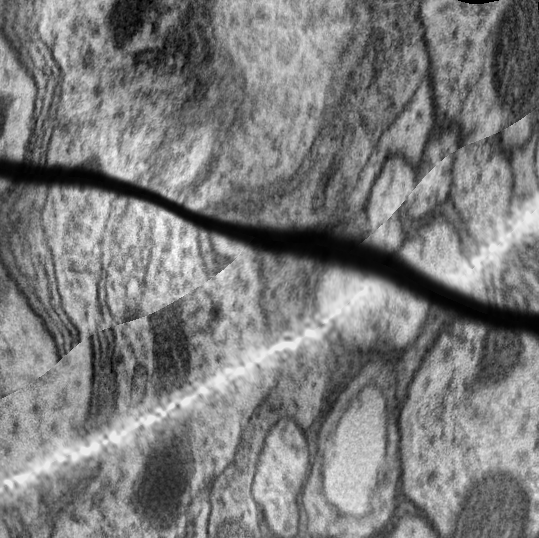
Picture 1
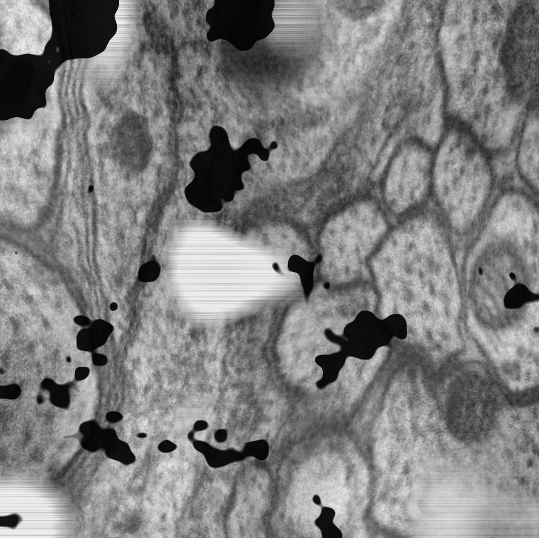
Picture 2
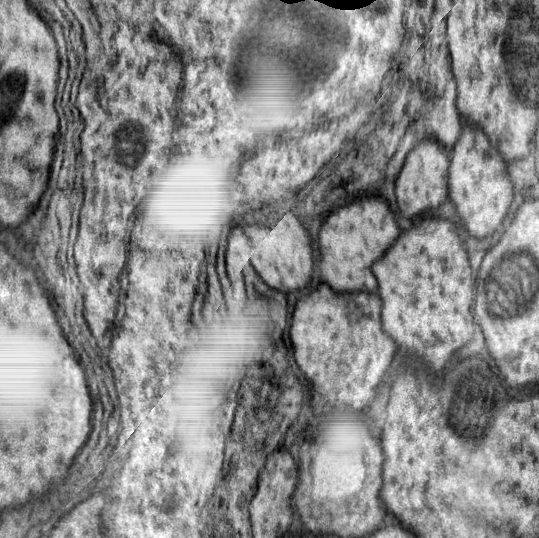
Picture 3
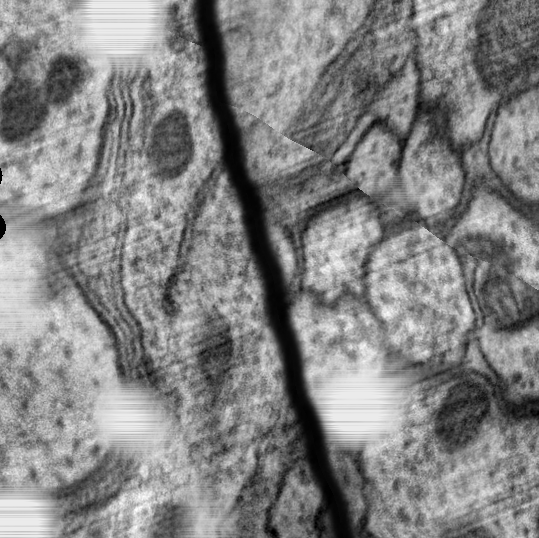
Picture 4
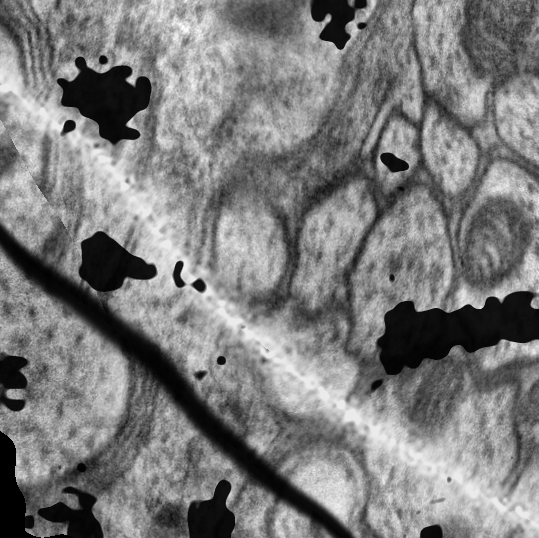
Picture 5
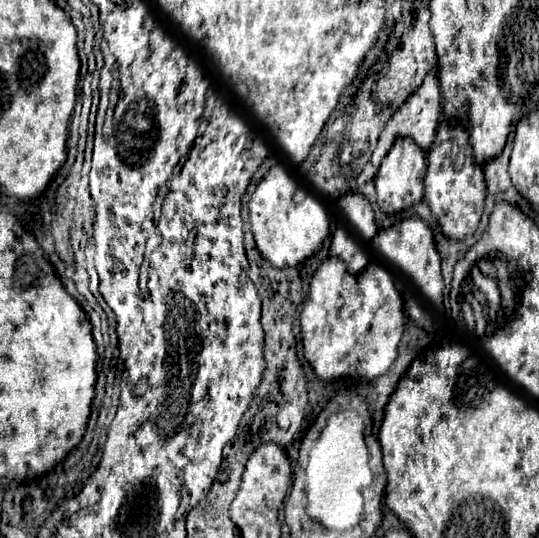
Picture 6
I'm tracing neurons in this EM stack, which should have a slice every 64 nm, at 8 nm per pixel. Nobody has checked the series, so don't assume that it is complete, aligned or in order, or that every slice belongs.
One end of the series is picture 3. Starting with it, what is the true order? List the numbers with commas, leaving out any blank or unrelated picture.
3, 2, 5, 4, 6, 1

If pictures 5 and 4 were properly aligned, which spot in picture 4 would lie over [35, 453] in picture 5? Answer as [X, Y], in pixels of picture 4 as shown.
[42, 465]

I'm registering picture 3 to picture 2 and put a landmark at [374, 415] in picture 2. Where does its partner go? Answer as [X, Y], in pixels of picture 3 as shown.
[381, 409]

